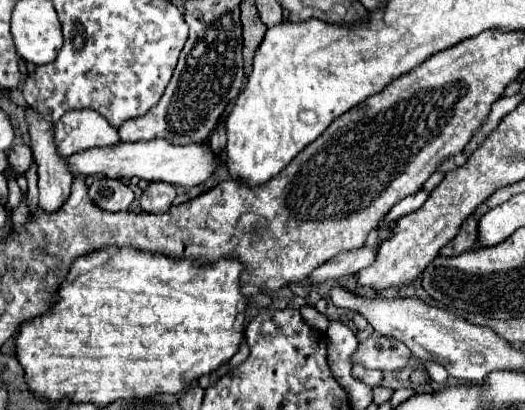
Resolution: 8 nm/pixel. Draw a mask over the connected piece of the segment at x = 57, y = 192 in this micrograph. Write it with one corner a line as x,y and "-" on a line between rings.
26,107
26,121
28,121
28,133
30,133
30,149
32,149
32,157
38,165
38,189
40,189
40,205
44,211
56,211
60,209
60,205
68,199
70,195
70,185
72,185
72,173
70,169
66,169
66,159
58,157
56,145
54,145
54,125
50,125
50,121
46,121
36,109

